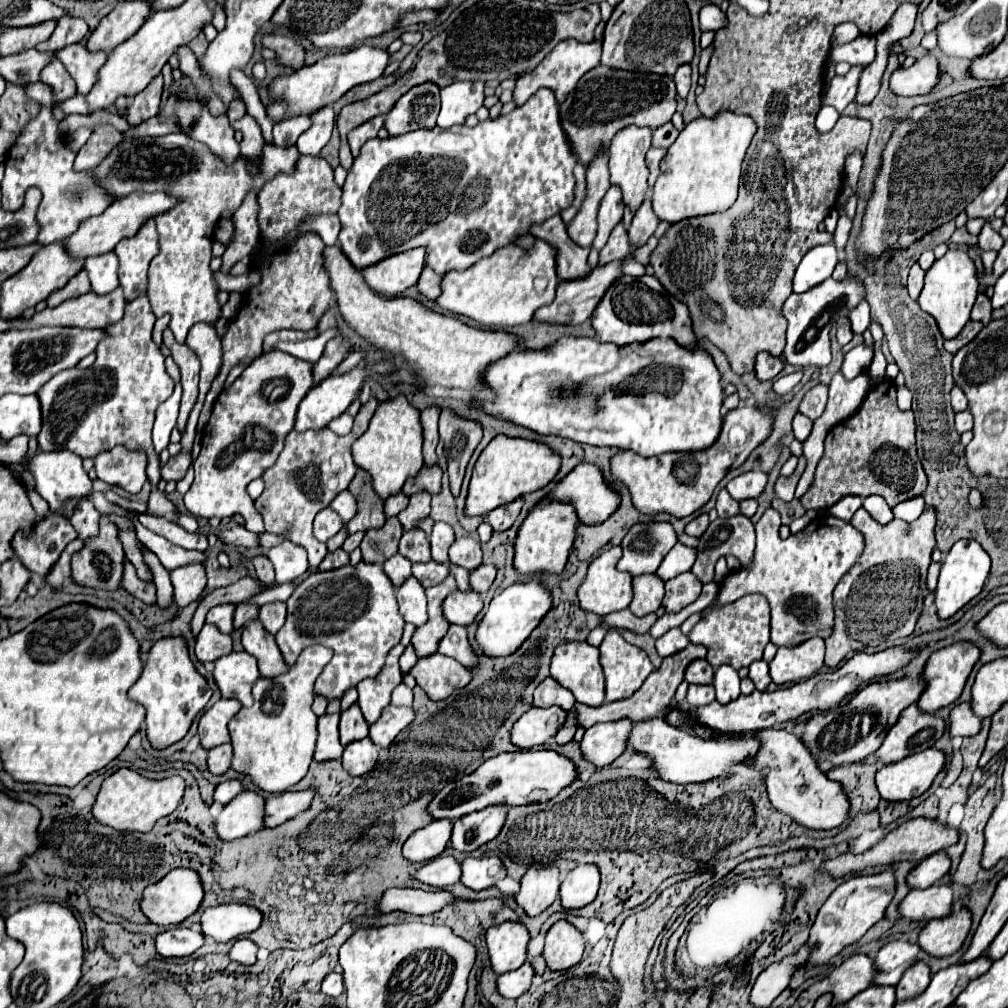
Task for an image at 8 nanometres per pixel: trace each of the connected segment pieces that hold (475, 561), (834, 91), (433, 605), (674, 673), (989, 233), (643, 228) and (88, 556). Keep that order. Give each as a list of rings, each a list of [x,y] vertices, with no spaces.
[[[463,537],[463,539],[455,539],[453,545],[449,547],[449,561],[453,565],[461,565],[467,571],[477,569],[483,559],[481,559],[481,545],[479,541],[471,539],[471,537]]]
[[[851,67],[851,71],[843,77],[833,77],[823,93],[823,105],[833,105],[839,113],[855,99],[857,93],[857,81],[861,77],[861,71],[865,67]]]
[[[451,571],[443,583],[427,589],[429,621],[425,623],[425,627],[419,627],[415,631],[413,641],[411,641],[419,659],[437,653],[439,641],[445,637],[445,633],[449,629],[449,621],[443,617],[443,601],[453,591],[457,591],[457,583],[455,583],[455,575]]]
[[[689,645],[685,651],[679,651],[677,655],[671,655],[669,659],[663,659],[663,665],[653,671],[653,675],[649,675],[649,679],[643,683],[641,691],[637,691],[637,695],[633,695],[633,699],[623,699],[617,703],[603,703],[601,707],[585,707],[581,703],[575,703],[575,725],[589,729],[595,723],[607,723],[607,721],[619,721],[619,719],[631,719],[637,723],[637,719],[651,719],[657,717],[657,711],[661,711],[661,707],[667,707],[673,701],[673,695],[681,683],[681,677],[685,675],[685,669],[691,661],[695,659],[705,659],[705,647],[693,647]]]
[[[987,221],[985,227],[983,227],[983,231],[981,231],[981,235],[979,235],[979,249],[981,249],[981,251],[989,251],[989,249],[999,251],[1001,247],[1003,247],[1001,235],[999,235],[997,231],[993,231],[993,229],[989,227],[989,221]]]
[[[649,195],[643,203],[643,207],[639,207],[637,215],[633,217],[633,223],[631,223],[631,229],[629,229],[629,243],[631,243],[631,251],[627,257],[623,257],[623,261],[627,259],[633,259],[633,253],[643,247],[647,243],[647,239],[655,233],[657,229],[657,217],[653,215],[653,209],[649,207]]]
[[[107,515],[101,519],[97,537],[87,539],[85,547],[73,555],[73,581],[91,589],[115,591],[123,577],[123,551],[117,539],[117,527]]]

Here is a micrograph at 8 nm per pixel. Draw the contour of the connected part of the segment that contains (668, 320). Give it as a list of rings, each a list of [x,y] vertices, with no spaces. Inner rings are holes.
[[[621,277],[605,297],[601,299],[597,313],[593,315],[593,327],[601,343],[615,343],[615,345],[631,345],[631,343],[645,343],[655,337],[669,337],[675,339],[681,347],[693,349],[697,347],[697,337],[693,333],[693,323],[689,317],[689,309],[675,297],[671,297],[665,287],[655,277]],[[635,317],[653,317],[653,325],[639,323]]]

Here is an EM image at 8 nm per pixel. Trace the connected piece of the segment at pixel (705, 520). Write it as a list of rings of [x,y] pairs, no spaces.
[[[703,513],[703,515],[699,515],[697,519],[693,519],[693,521],[685,527],[685,533],[691,535],[691,537],[701,537],[701,535],[705,533],[707,525],[709,525],[709,517]]]

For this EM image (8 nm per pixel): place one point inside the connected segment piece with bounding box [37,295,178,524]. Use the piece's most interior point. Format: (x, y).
(87, 411)

